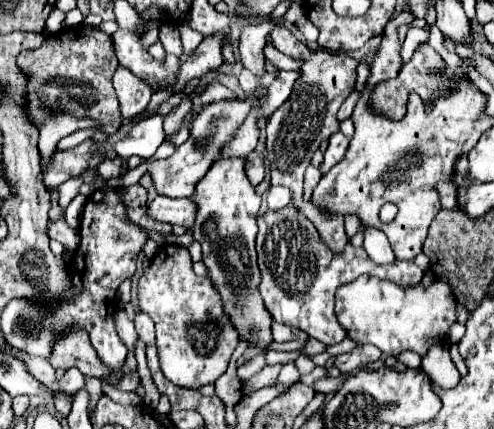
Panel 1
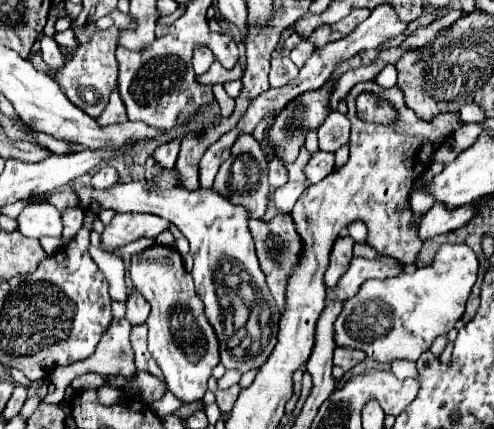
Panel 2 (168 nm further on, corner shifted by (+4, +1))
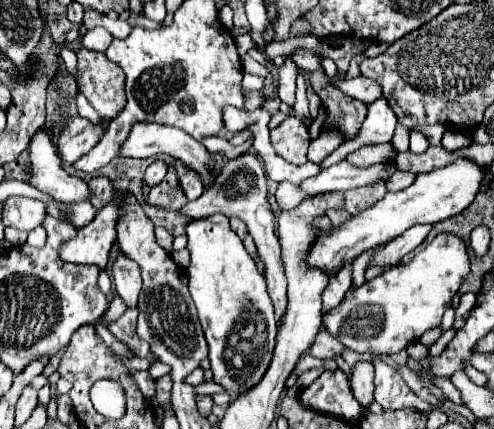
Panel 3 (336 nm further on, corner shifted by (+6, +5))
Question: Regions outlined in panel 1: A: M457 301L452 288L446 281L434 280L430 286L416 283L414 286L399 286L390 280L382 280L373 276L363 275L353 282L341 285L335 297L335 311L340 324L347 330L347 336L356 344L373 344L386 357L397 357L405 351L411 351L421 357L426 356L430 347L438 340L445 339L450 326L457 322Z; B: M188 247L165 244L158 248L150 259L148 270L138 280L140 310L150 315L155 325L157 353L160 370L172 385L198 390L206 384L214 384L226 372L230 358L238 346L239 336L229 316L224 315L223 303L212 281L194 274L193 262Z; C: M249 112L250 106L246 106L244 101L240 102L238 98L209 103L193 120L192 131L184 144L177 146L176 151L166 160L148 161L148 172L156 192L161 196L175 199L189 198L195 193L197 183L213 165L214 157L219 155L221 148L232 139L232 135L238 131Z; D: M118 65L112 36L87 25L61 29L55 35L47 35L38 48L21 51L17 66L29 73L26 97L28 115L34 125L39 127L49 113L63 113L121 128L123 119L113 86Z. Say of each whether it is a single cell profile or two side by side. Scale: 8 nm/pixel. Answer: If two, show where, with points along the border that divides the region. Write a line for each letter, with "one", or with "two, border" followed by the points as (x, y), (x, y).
A: one
B: one
C: one
D: one

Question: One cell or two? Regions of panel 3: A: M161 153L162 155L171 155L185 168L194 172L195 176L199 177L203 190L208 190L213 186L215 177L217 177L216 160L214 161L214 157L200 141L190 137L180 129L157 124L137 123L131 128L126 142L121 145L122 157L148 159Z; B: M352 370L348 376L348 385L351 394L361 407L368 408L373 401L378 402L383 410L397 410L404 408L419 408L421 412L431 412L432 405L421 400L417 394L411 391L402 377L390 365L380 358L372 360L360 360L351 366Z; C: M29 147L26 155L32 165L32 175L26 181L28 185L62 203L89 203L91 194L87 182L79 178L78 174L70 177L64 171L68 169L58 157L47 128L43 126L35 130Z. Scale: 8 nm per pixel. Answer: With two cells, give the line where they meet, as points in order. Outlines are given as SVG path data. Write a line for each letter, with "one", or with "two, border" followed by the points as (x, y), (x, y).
A: one
B: two, border (372, 360), (374, 373), (372, 394), (374, 400)
C: one

